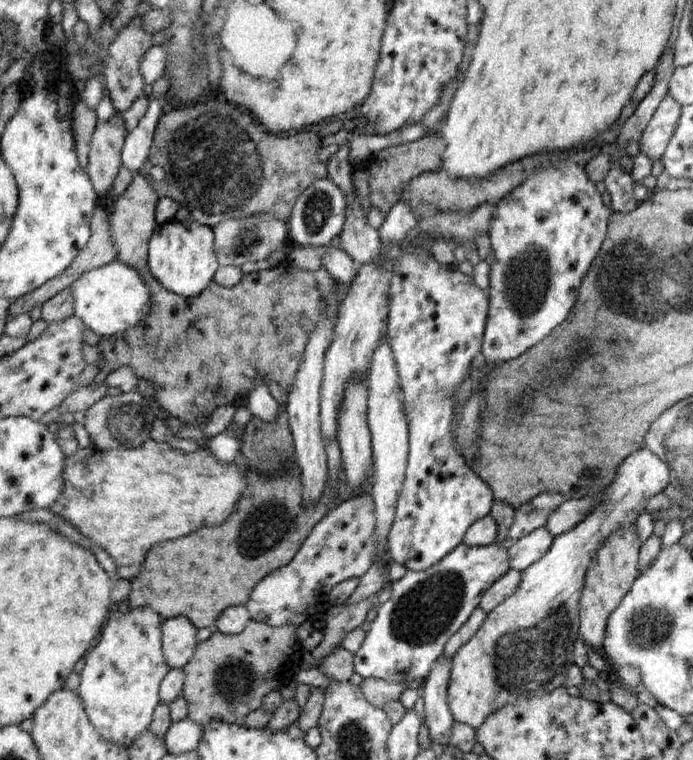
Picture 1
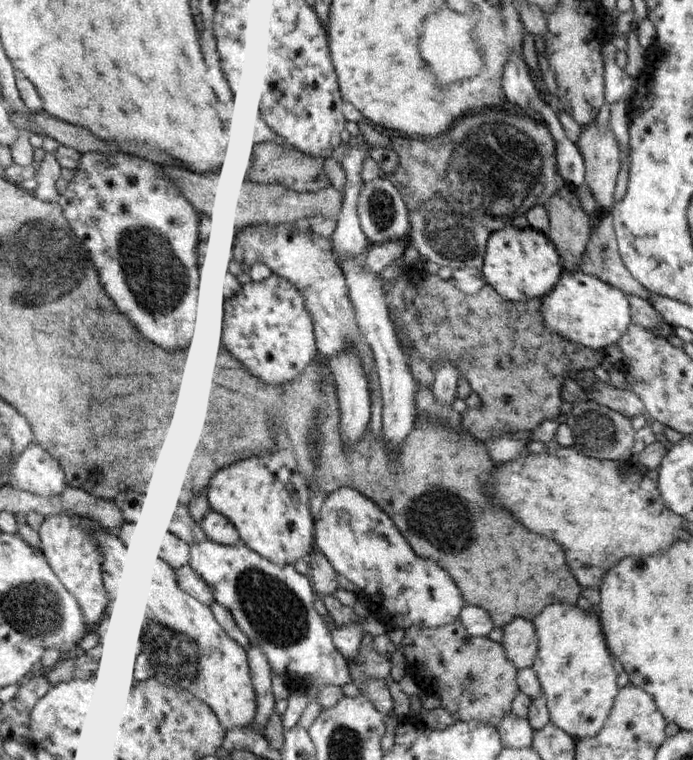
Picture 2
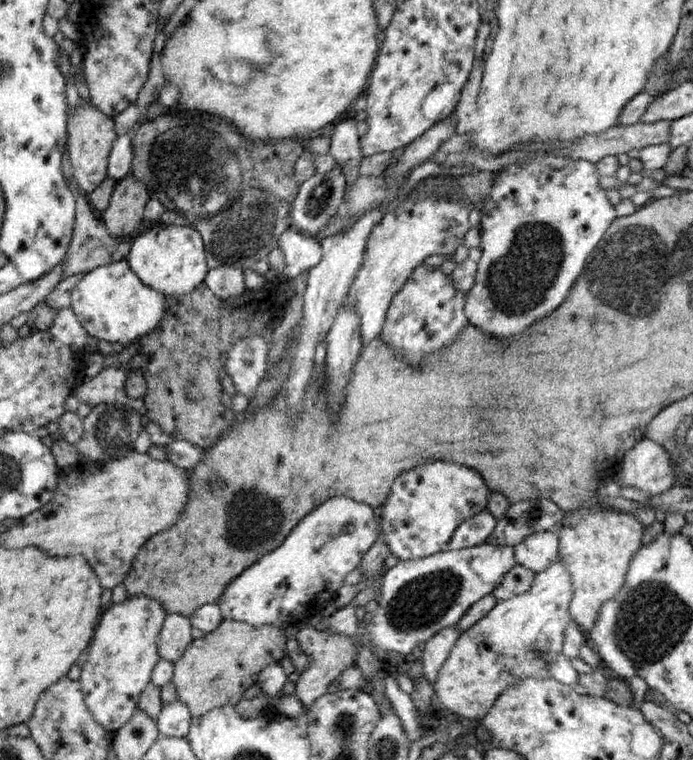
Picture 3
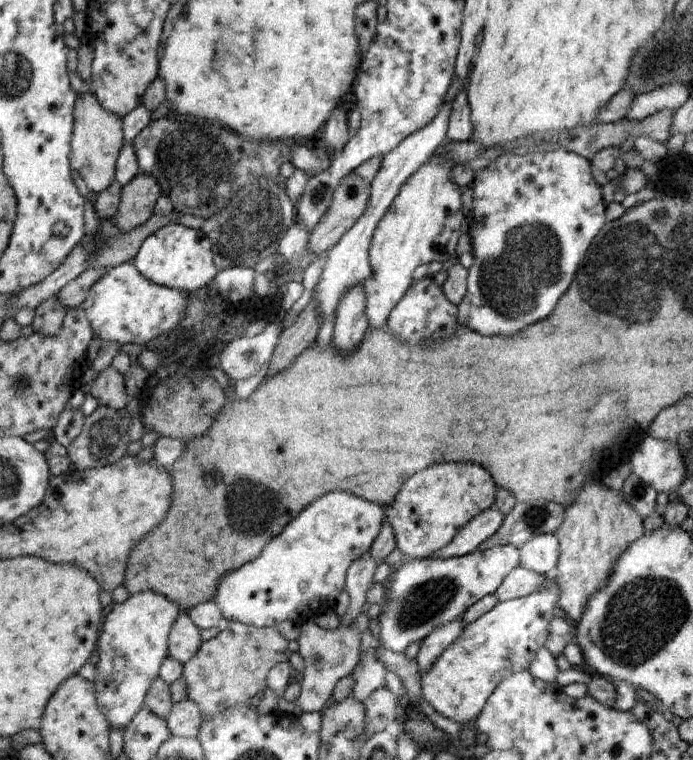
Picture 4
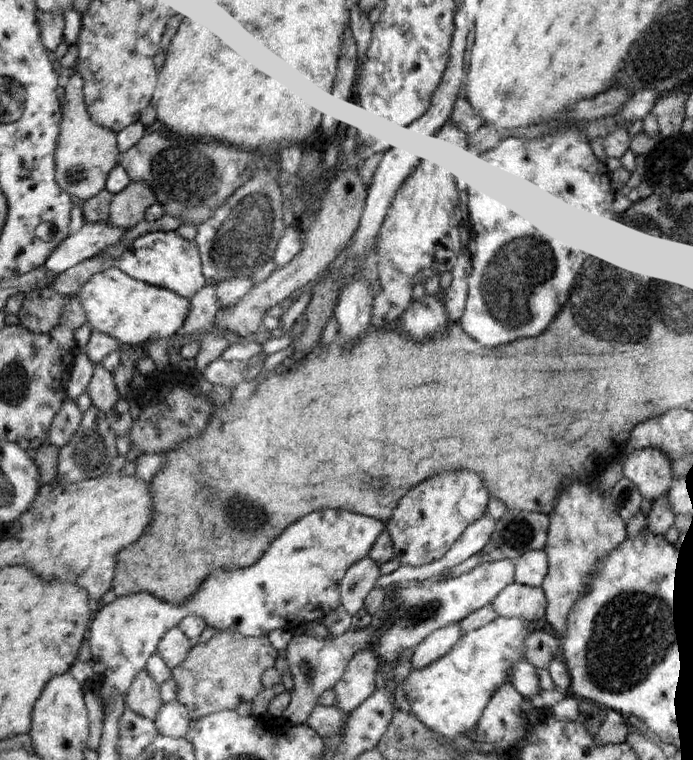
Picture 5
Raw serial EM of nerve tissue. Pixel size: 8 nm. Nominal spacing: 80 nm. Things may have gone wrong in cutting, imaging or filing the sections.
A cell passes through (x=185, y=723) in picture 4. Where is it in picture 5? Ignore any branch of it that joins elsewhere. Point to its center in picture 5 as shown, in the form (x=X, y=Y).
(x=173, y=720)

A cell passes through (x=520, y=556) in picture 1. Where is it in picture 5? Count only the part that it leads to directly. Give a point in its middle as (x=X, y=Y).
(x=532, y=570)

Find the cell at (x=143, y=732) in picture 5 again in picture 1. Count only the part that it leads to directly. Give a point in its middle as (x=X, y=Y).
(x=148, y=750)

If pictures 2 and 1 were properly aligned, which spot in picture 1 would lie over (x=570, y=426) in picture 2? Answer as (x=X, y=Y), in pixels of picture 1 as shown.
(x=142, y=421)

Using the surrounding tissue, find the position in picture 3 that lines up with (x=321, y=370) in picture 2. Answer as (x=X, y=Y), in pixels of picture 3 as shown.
(x=370, y=368)

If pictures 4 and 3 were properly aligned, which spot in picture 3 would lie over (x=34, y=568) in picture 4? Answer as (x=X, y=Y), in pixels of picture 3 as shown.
(x=32, y=564)

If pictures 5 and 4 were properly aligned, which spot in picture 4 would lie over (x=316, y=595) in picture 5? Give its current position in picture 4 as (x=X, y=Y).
(x=320, y=584)

